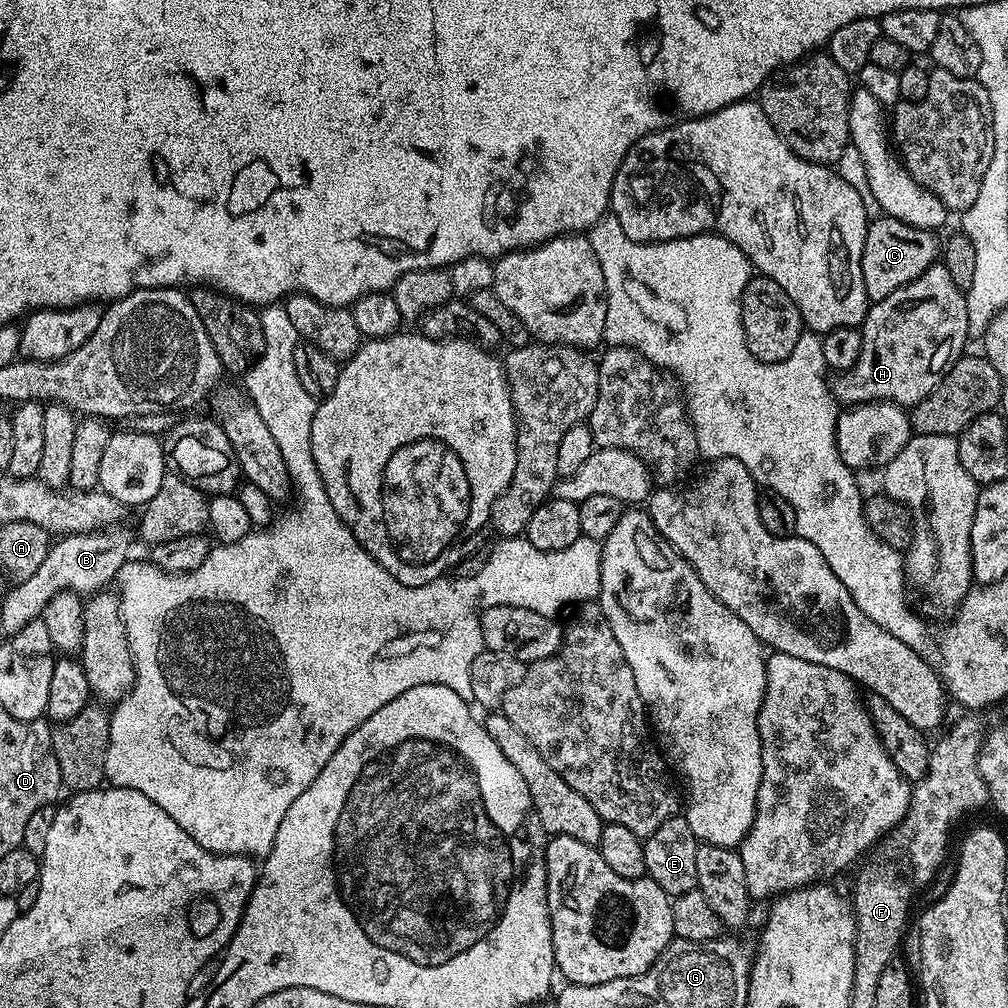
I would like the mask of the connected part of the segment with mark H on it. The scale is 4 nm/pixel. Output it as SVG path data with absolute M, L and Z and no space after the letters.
M937 262L917 280L875 301L862 325L864 348L858 362L831 377L832 395L844 406L873 402L911 406L922 402L965 355L964 343L969 343L970 337L964 293L965 289L950 278L950 270Z

